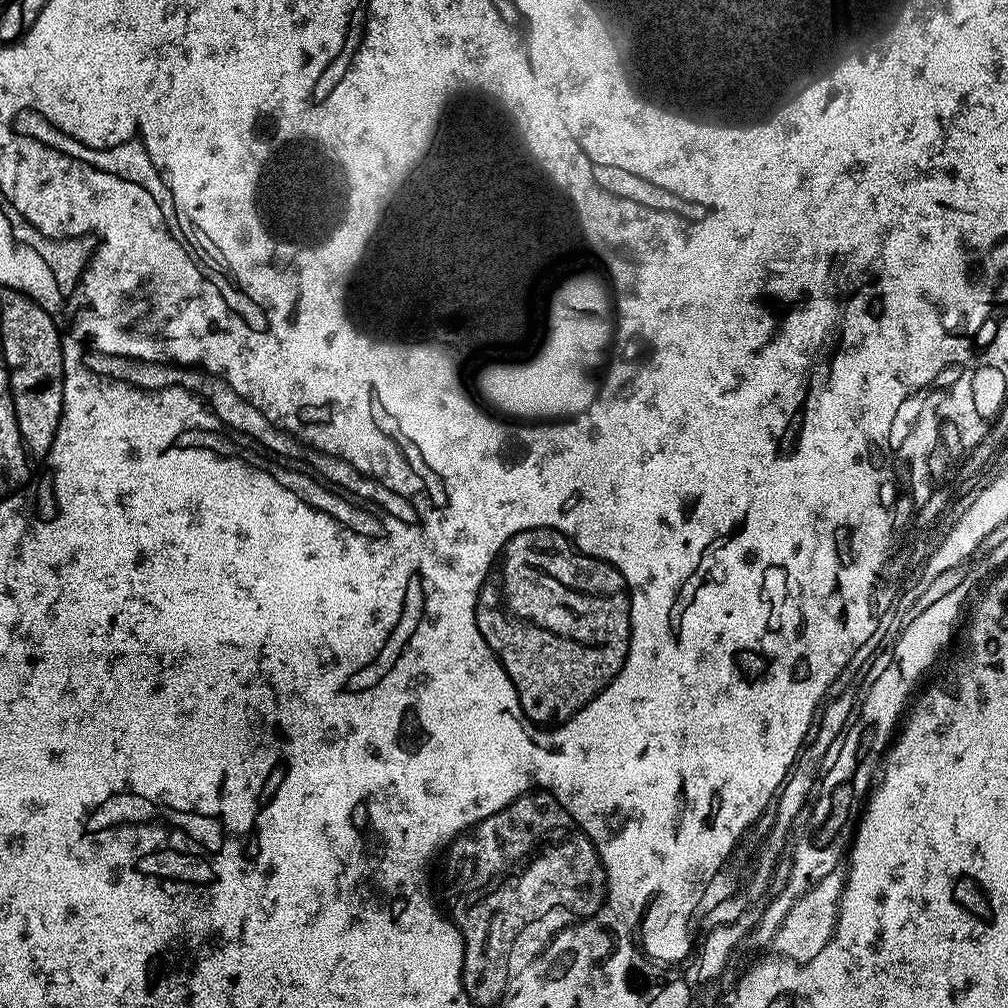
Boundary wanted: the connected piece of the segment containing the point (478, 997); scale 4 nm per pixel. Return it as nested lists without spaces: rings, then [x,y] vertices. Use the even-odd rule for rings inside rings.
[[[543,790],[531,798],[510,802],[510,806],[498,810],[498,814],[490,814],[481,824],[460,833],[448,845],[446,855],[446,912],[464,939],[464,989],[476,1006],[499,1005],[514,981],[527,973],[553,936],[569,924],[589,920],[604,905],[604,864],[591,838],[579,828],[571,814]]]

